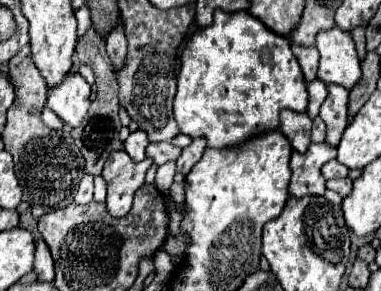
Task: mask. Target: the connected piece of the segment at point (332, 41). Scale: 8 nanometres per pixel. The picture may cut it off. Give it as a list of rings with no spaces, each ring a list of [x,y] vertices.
[[[333,28],[321,32],[315,44],[321,54],[317,80],[321,80],[327,86],[337,84],[345,90],[351,90],[361,78],[361,64],[351,34]]]

